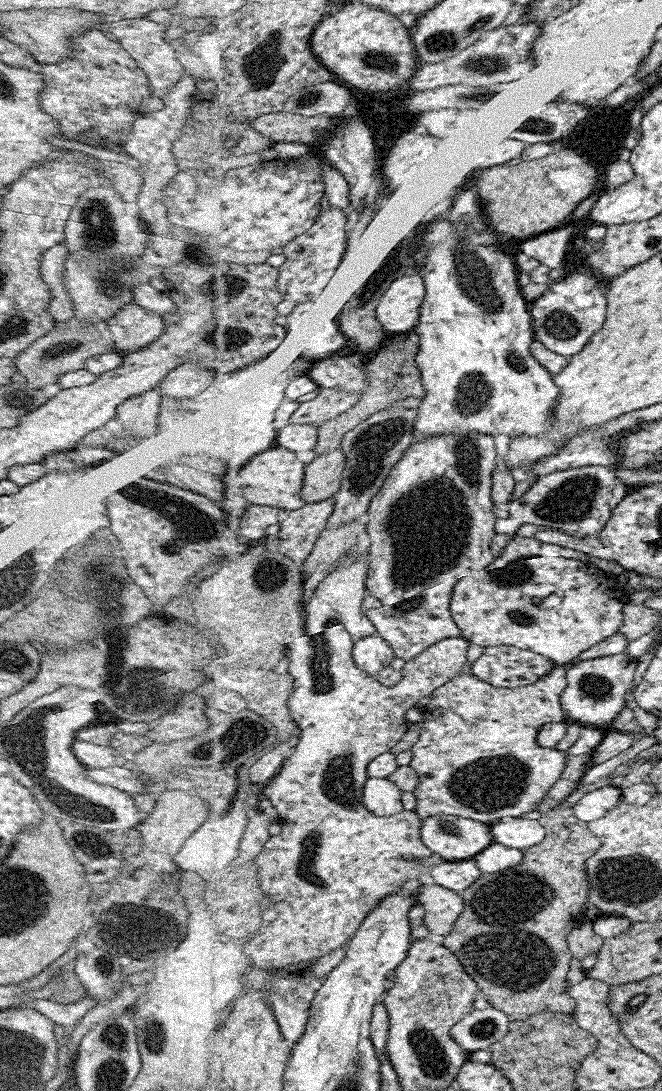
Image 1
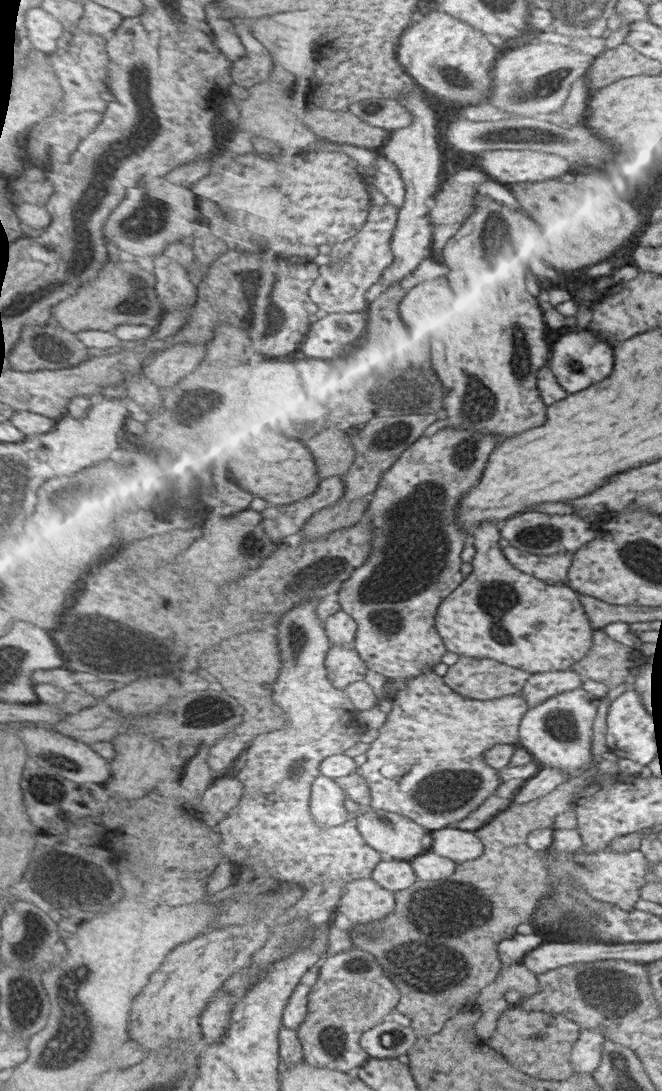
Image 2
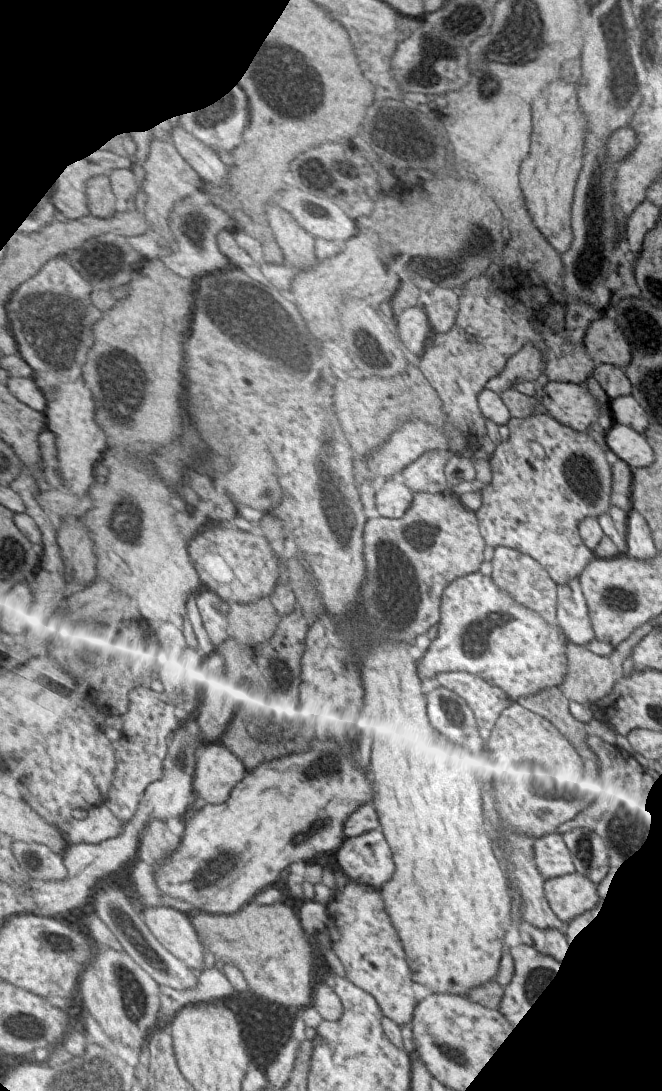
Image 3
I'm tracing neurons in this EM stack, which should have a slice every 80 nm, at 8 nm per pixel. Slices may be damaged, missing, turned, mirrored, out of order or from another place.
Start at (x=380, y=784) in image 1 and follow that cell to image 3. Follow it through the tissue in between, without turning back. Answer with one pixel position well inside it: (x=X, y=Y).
(x=526, y=365)

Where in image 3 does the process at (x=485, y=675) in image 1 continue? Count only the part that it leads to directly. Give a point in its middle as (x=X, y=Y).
(x=528, y=582)

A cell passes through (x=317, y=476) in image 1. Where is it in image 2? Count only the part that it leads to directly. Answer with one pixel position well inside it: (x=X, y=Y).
(x=333, y=450)

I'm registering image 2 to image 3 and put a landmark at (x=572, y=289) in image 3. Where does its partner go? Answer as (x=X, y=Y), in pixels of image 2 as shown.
(x=299, y=903)

